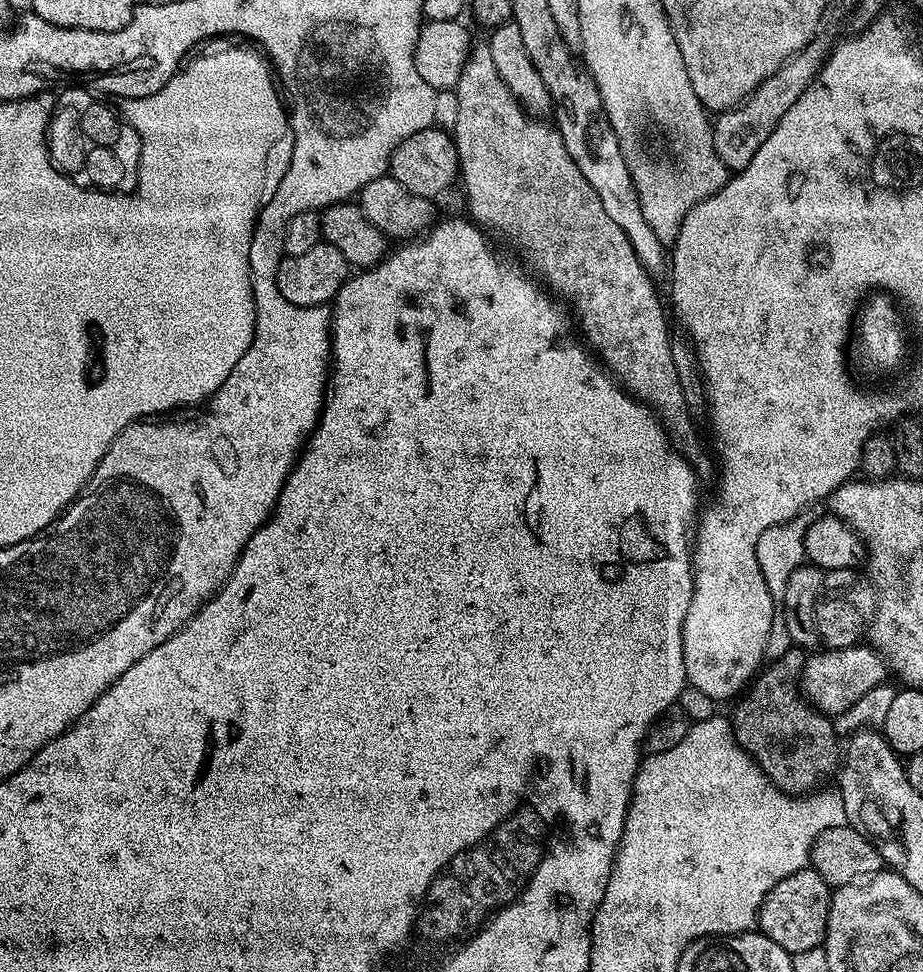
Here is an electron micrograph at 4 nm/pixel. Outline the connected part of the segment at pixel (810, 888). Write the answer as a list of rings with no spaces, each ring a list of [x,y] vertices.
[[[809,866],[790,874],[790,878],[782,878],[760,907],[758,917],[759,931],[770,937],[782,950],[787,952],[801,952],[823,945],[826,926],[828,925],[828,901],[830,889],[828,883],[816,873],[816,869]]]

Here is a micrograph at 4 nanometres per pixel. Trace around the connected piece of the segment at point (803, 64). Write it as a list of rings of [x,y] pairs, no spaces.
[[[813,38],[802,51],[795,52],[778,71],[766,78],[766,82],[762,82],[753,90],[752,95],[743,104],[737,104],[735,108],[715,117],[712,124],[712,145],[718,158],[728,169],[739,170],[747,166],[750,158],[758,154],[758,146],[762,146],[762,142],[770,138],[782,114],[786,114],[786,110],[790,110],[790,106],[794,106],[794,102],[802,98],[806,86],[810,86],[812,79],[820,73],[830,51],[830,44],[820,39]]]

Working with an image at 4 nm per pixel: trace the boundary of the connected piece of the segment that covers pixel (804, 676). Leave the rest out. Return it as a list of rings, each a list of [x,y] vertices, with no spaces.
[[[857,642],[851,648],[813,651],[805,659],[804,667],[800,670],[799,681],[804,699],[817,712],[835,718],[850,710],[850,706],[854,706],[854,702],[858,702],[862,694],[867,694],[870,690],[874,690],[874,686],[885,683],[889,676],[889,665],[878,655],[875,648]]]

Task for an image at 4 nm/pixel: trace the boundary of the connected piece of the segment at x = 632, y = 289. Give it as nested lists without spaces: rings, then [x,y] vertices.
[[[480,42],[477,48],[475,45],[469,51],[468,61],[462,66],[462,74],[456,83],[454,95],[456,95],[456,125],[450,128],[450,132],[455,139],[456,149],[458,150],[458,158],[460,159],[459,179],[462,184],[464,180],[464,192],[468,195],[468,208],[472,211],[470,213],[471,219],[485,229],[491,230],[493,228],[494,231],[509,236],[528,255],[529,262],[544,275],[545,281],[543,280],[543,283],[557,297],[565,296],[576,307],[577,317],[575,316],[575,319],[578,321],[579,331],[582,336],[582,331],[584,331],[585,337],[583,336],[583,339],[586,341],[587,347],[598,357],[599,363],[619,381],[629,396],[635,396],[641,404],[647,404],[655,412],[657,420],[663,424],[664,431],[668,433],[673,445],[679,446],[681,449],[694,447],[696,440],[692,437],[692,424],[688,421],[690,406],[686,402],[684,391],[678,382],[678,370],[674,370],[672,343],[670,335],[668,336],[668,324],[664,318],[666,310],[665,307],[663,310],[660,306],[660,296],[656,293],[655,286],[652,285],[653,277],[642,266],[638,254],[634,254],[634,246],[630,246],[630,240],[626,238],[626,234],[622,234],[622,230],[610,219],[610,214],[606,214],[606,209],[602,207],[598,194],[594,194],[590,182],[586,182],[586,178],[582,178],[582,170],[578,170],[578,166],[574,166],[574,158],[570,158],[560,133],[556,131],[551,123],[529,115],[524,105],[514,98],[514,94],[510,94],[506,82],[502,82],[502,74],[498,74],[498,66],[494,66],[494,58],[490,58],[487,43]]]

